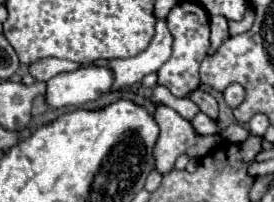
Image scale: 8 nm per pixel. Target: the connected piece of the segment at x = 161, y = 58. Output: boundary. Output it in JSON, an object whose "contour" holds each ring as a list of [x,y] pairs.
{"contour":[[[161,18],[155,24],[155,36],[153,36],[151,44],[139,56],[123,58],[123,60],[111,60],[111,62],[99,60],[99,64],[105,64],[105,66],[113,68],[115,82],[113,82],[111,90],[131,86],[135,82],[141,82],[143,76],[147,76],[151,72],[157,72],[169,60],[171,46],[173,46],[173,36],[167,28],[167,20]]]}

